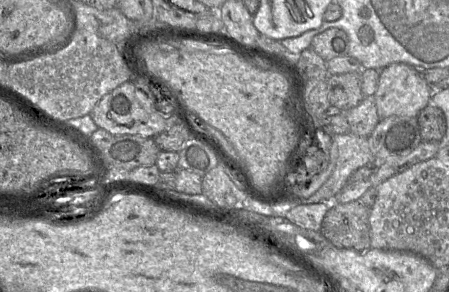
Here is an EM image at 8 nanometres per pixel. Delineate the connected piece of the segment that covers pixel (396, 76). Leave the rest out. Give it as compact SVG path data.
M402 62L391 63L380 70L375 101L378 115L418 116L430 104L433 87L415 67Z

